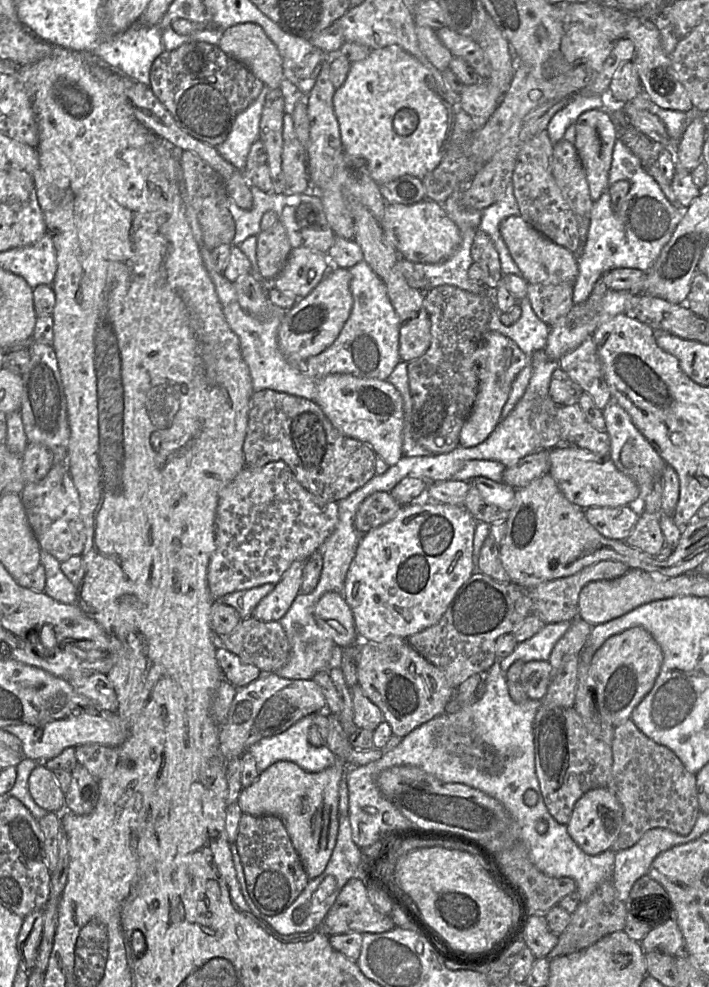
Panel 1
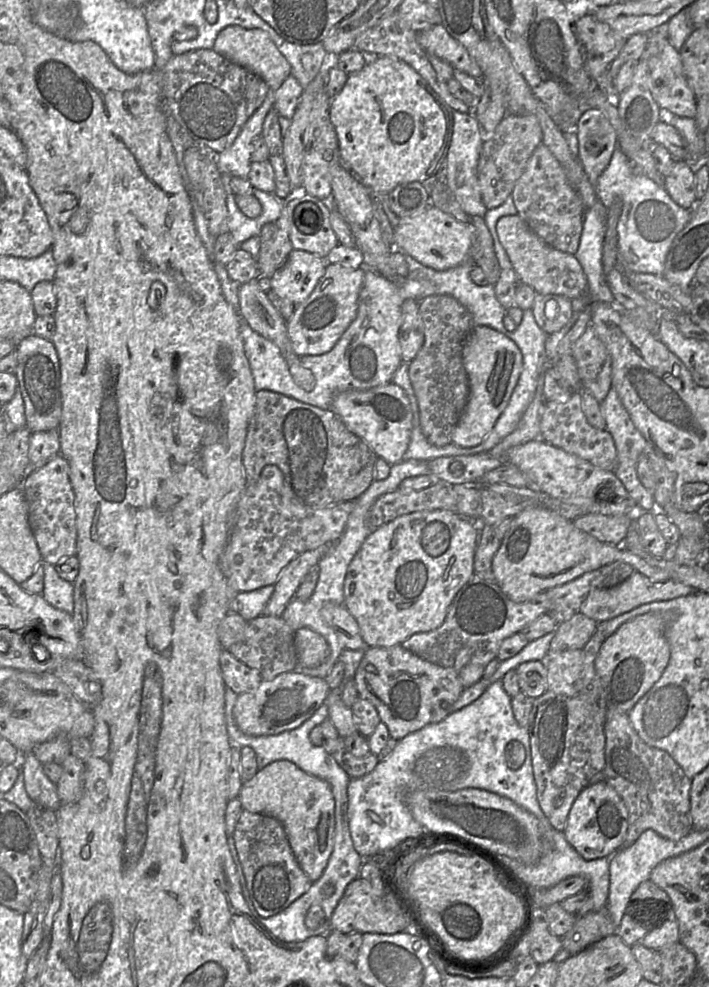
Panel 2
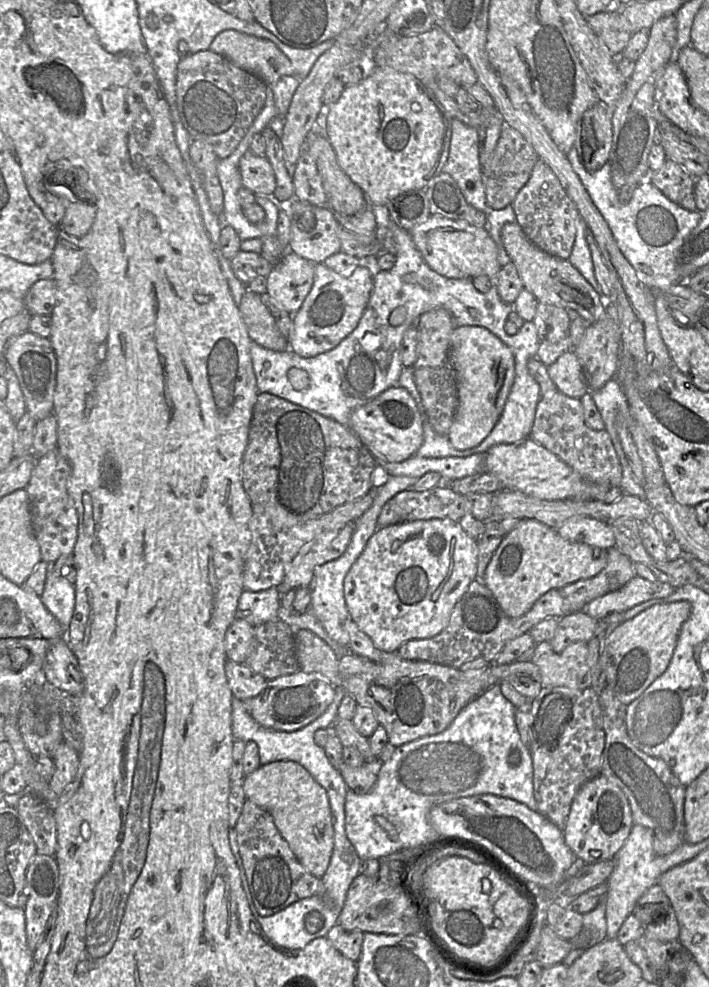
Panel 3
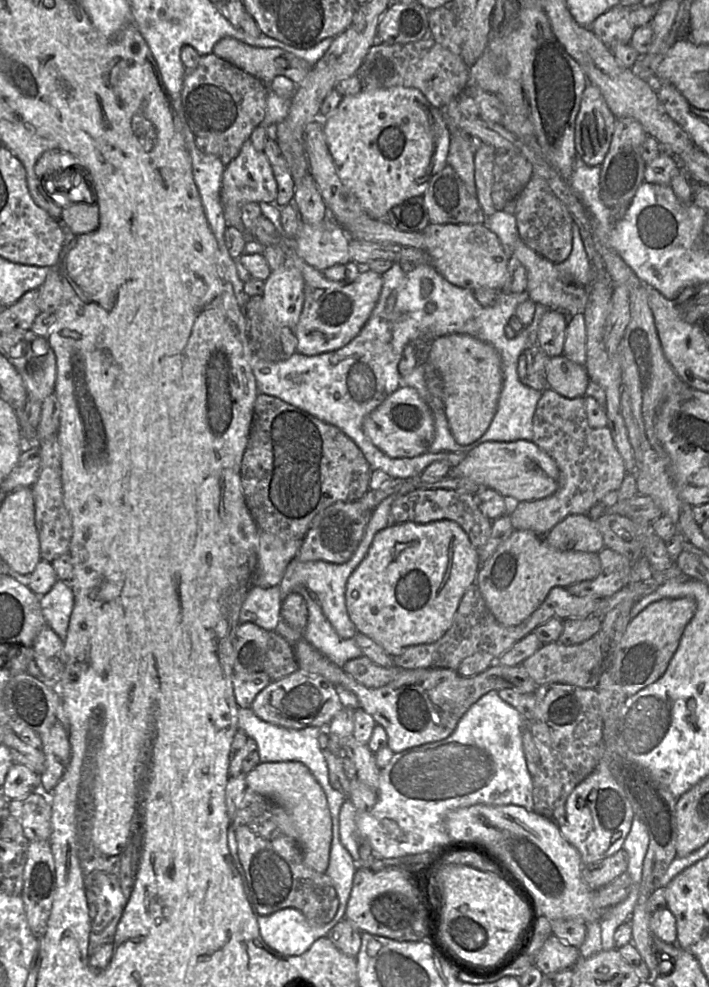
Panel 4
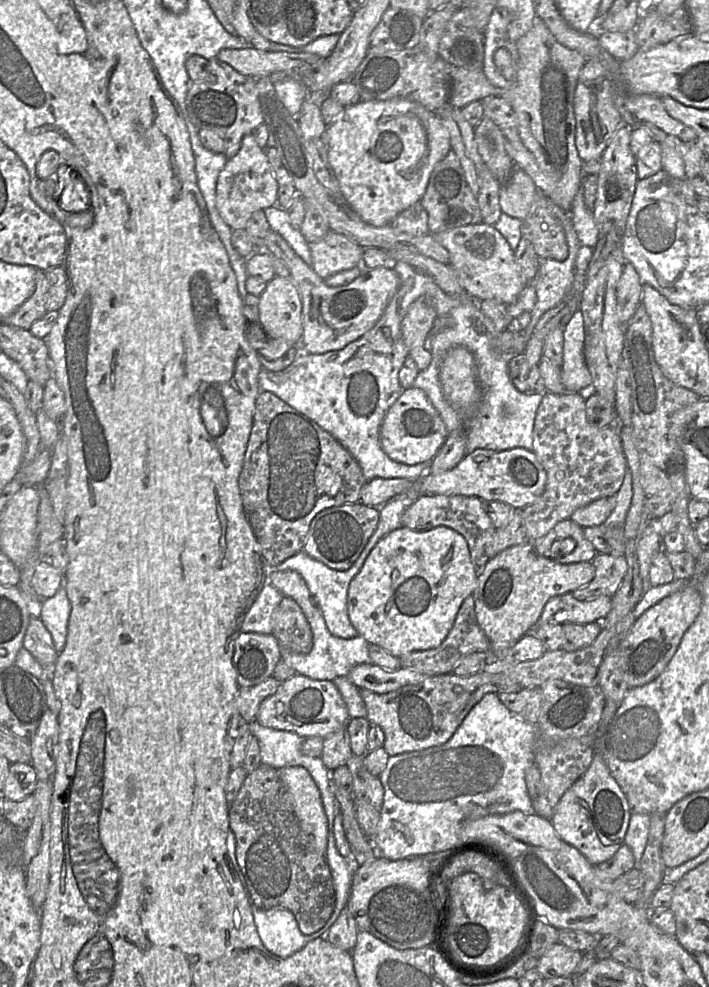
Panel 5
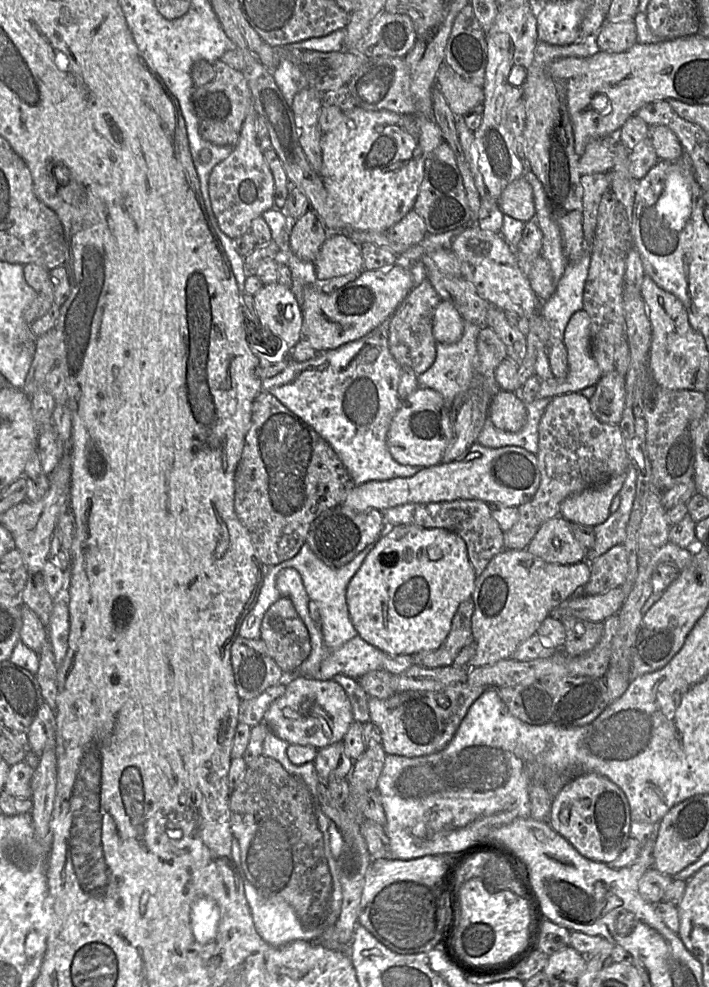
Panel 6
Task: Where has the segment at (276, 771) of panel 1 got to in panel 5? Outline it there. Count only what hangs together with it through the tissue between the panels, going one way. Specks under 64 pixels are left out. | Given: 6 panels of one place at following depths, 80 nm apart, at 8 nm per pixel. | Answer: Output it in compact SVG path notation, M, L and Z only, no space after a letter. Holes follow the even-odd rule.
M301 766L282 767L278 769L278 774L292 795L294 810L302 830L311 838L318 854L325 856L328 820L316 783Z

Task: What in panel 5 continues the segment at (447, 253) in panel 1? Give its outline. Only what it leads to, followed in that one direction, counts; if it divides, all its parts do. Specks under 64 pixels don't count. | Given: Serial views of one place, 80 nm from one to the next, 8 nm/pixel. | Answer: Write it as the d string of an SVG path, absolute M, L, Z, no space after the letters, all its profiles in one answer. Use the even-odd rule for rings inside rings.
M485 223L451 228L433 235L450 255L449 265L455 270L467 295L479 300L512 304L527 285L518 272L514 251L494 226Z

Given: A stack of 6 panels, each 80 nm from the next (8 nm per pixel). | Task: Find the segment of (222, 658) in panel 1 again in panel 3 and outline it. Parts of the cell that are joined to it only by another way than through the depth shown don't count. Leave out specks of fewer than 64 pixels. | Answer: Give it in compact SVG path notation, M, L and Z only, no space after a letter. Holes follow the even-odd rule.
M227 660L225 673L232 694L241 701L256 697L267 685L267 679L243 663Z

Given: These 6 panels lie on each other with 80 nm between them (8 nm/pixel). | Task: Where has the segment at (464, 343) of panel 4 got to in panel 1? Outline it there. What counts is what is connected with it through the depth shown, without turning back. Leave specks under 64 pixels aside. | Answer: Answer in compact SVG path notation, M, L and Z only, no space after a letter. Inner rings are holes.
M488 330L476 351L478 392L472 411L461 428L459 446L474 447L484 442L501 421L502 409L516 376L529 363L529 357L510 338Z

